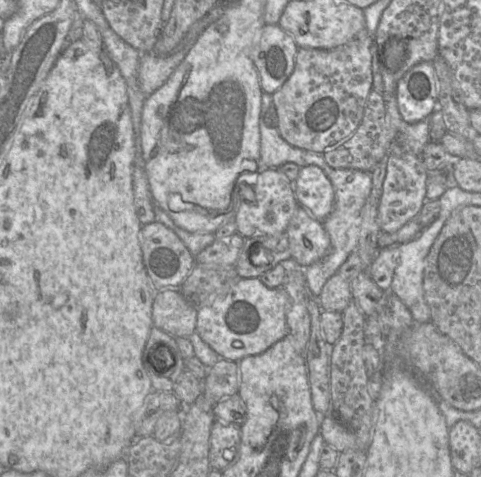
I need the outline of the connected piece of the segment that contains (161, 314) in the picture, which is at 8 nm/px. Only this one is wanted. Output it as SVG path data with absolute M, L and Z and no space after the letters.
M166 286L158 291L152 307L152 324L173 337L188 338L196 331L198 308L179 291Z

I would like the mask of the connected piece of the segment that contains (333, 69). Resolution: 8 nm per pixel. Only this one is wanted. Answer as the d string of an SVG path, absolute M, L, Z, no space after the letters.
M364 30L348 43L333 49L298 48L292 73L282 86L272 93L272 104L278 117L277 130L286 142L306 151L323 153L356 131L372 90L373 44L374 37Z

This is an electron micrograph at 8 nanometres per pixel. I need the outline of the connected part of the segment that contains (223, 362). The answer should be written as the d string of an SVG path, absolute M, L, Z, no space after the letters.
M219 358L218 362L208 369L203 381L205 398L215 405L221 399L238 394L238 389L238 362Z

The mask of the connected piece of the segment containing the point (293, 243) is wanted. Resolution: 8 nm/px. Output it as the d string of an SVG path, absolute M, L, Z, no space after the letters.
M298 206L286 229L294 266L305 268L323 258L330 248L330 238L322 222Z

